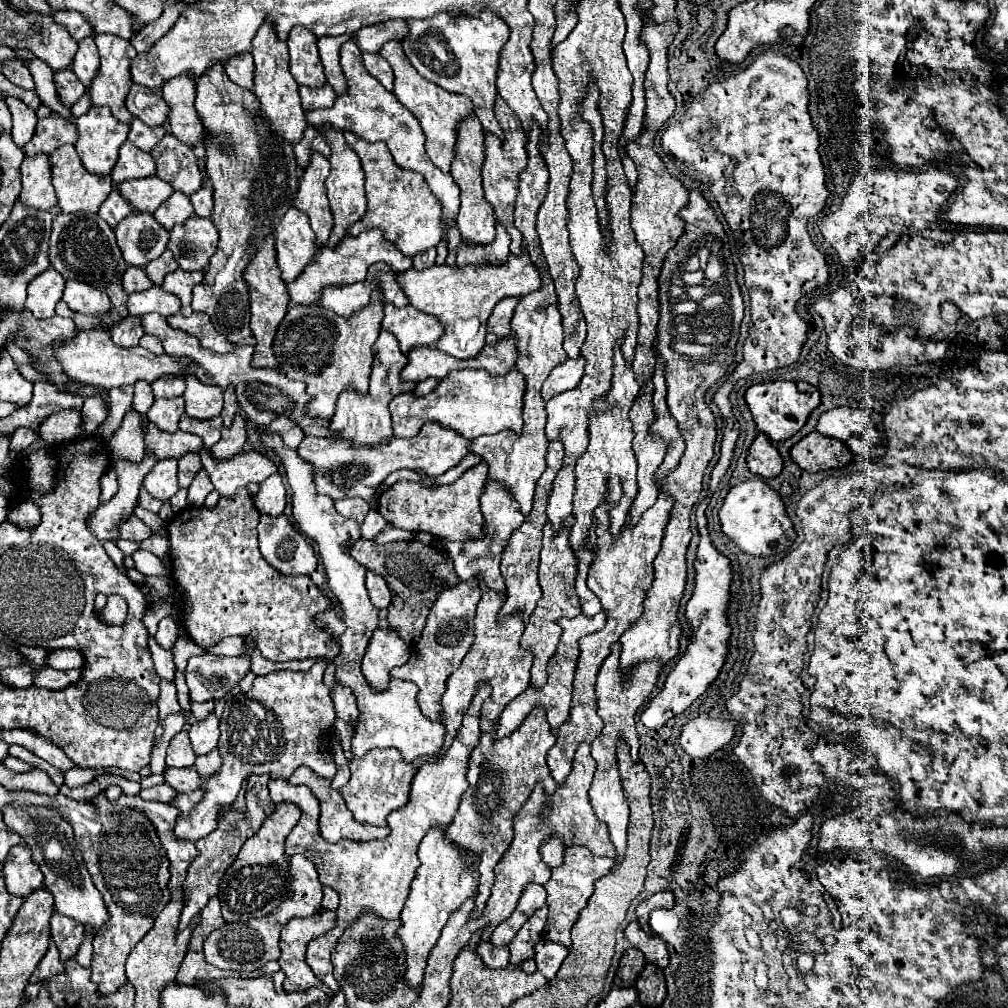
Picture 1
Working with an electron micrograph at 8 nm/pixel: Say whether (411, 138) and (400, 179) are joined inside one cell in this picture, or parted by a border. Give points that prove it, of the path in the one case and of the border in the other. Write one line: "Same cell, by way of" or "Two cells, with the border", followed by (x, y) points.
Two cells, with the border (356, 134), (367, 140), (367, 142), (385, 142), (395, 162), (401, 168), (422, 174), (431, 192), (441, 201), (443, 214)

